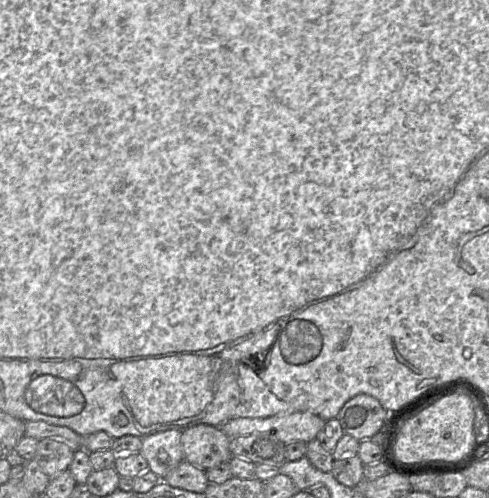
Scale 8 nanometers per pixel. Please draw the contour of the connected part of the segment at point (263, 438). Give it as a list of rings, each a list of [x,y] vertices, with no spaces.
[[[254,432],[230,438],[232,456],[238,456],[254,464],[282,465],[285,459],[285,444],[269,433]]]

